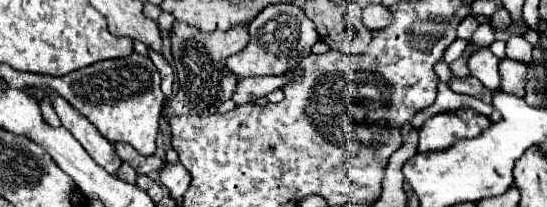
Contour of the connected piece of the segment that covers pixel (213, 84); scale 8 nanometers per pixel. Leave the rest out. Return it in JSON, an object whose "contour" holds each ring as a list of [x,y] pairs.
{"contour":[[[174,23],[170,31],[172,41],[172,55],[174,55],[174,67],[178,73],[178,93],[166,103],[164,117],[170,121],[174,115],[212,115],[224,103],[232,97],[234,87],[238,83],[236,75],[226,69],[226,57],[238,53],[238,49],[244,49],[248,43],[248,29],[234,27],[226,33],[214,31],[214,33],[202,33],[198,29],[192,29],[182,23]]]}

